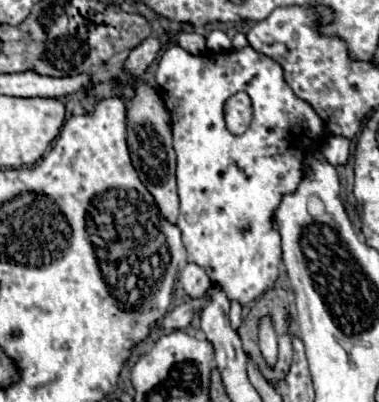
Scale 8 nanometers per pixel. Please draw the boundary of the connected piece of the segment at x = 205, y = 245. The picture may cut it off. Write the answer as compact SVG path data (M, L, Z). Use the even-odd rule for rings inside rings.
M173 45L161 55L155 79L173 123L177 191L181 201L177 227L183 233L187 261L203 267L211 281L217 283L229 299L247 305L261 297L277 281L281 237L273 227L273 213L283 195L295 193L299 187L299 181L303 179L301 167L305 155L319 149L325 137L325 125L311 105L291 91L283 79L281 65L253 47L245 47L241 51L229 49L223 53L207 51L201 55L191 55ZM239 91L245 91L251 97L253 119L243 135L233 135L225 125L225 103Z

